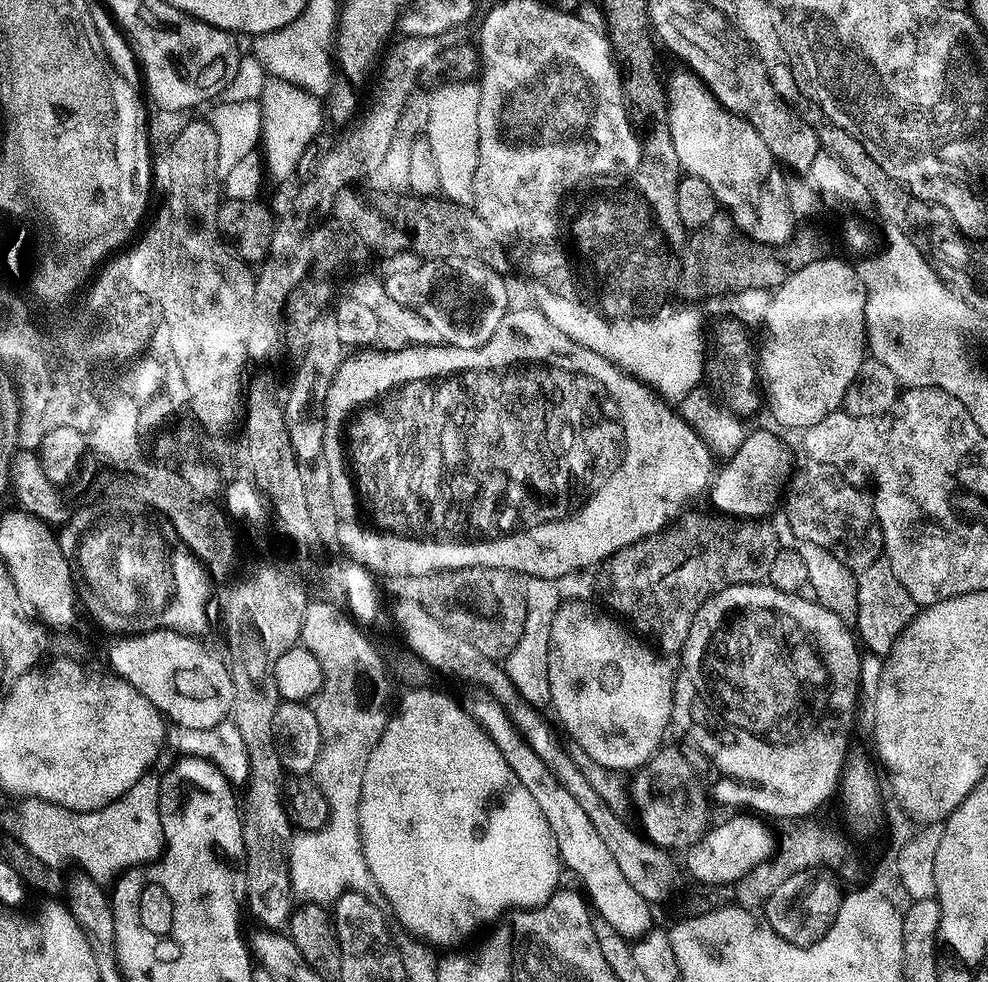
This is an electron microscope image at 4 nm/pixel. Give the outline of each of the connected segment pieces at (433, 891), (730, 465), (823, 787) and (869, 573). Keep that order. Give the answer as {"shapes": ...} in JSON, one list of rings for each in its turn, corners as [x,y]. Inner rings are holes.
{"shapes":[[[[429,686],[405,691],[396,716],[387,717],[374,750],[370,750],[370,762],[366,762],[366,774],[362,774],[360,845],[366,858],[366,866],[378,886],[383,903],[392,907],[392,912],[400,923],[399,927],[433,949],[452,950],[455,949],[452,948],[455,944],[470,939],[483,924],[495,925],[501,917],[513,910],[531,910],[545,904],[561,887],[562,865],[556,836],[550,830],[550,822],[546,822],[546,814],[542,814],[538,802],[534,802],[534,794],[530,794],[530,790],[522,786],[518,774],[510,770],[506,758],[502,758],[502,750],[494,746],[494,742],[484,733],[471,711],[463,708],[463,712],[446,693],[435,692],[434,689],[435,687]]],[[[770,430],[747,433],[737,452],[723,466],[712,490],[712,500],[718,507],[715,509],[725,515],[747,519],[769,517],[769,513],[781,503],[794,472],[789,446]]],[[[761,582],[759,584],[739,584],[738,586],[730,586],[729,588],[723,588],[722,591],[716,592],[706,603],[704,603],[698,610],[698,614],[694,618],[694,622],[690,626],[690,634],[686,638],[682,651],[679,653],[678,659],[680,659],[679,671],[675,673],[676,678],[676,693],[672,699],[672,724],[678,731],[684,732],[684,740],[688,743],[688,748],[692,751],[690,753],[691,759],[694,761],[697,769],[704,768],[704,776],[702,774],[703,783],[706,785],[707,791],[710,793],[711,799],[716,800],[720,804],[737,804],[737,809],[751,810],[756,814],[763,814],[768,816],[804,816],[800,818],[808,818],[815,808],[820,808],[828,799],[833,799],[834,793],[837,791],[838,783],[840,781],[840,774],[843,771],[843,764],[846,759],[846,755],[850,750],[848,745],[848,727],[852,724],[852,715],[855,714],[856,708],[858,709],[858,697],[860,695],[859,690],[859,670],[860,670],[860,655],[861,649],[858,647],[857,637],[854,635],[853,629],[842,618],[838,618],[838,614],[834,614],[830,610],[826,610],[822,605],[816,603],[815,599],[809,598],[804,594],[797,594],[795,592],[783,592],[777,588],[773,588],[771,584],[767,582]]],[[[882,558],[857,575],[857,588],[859,608],[854,621],[857,635],[869,651],[886,656],[905,626],[917,615],[920,606],[895,577],[892,564]]]]}

